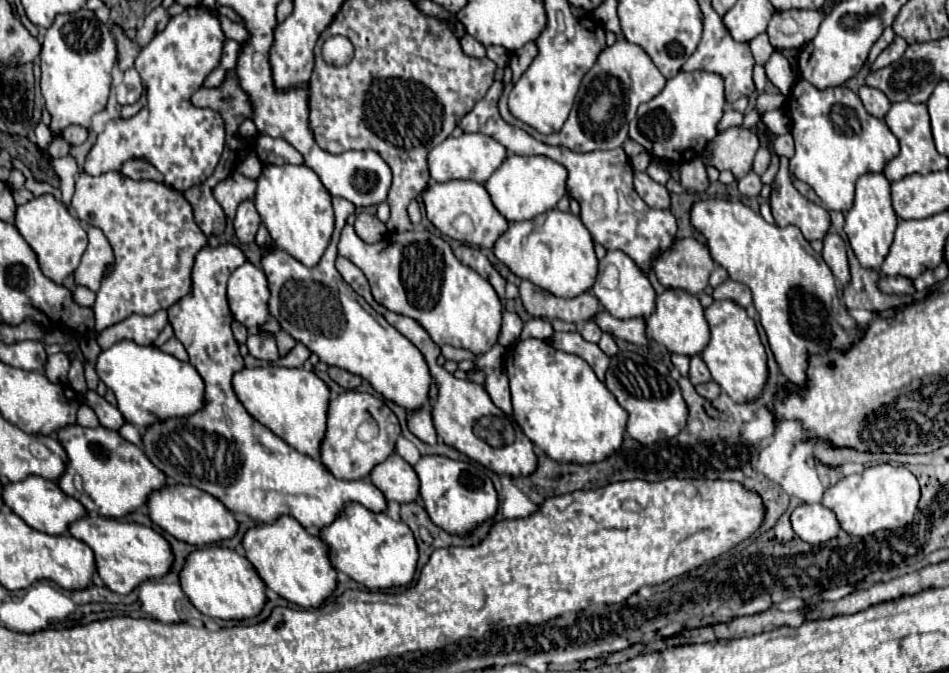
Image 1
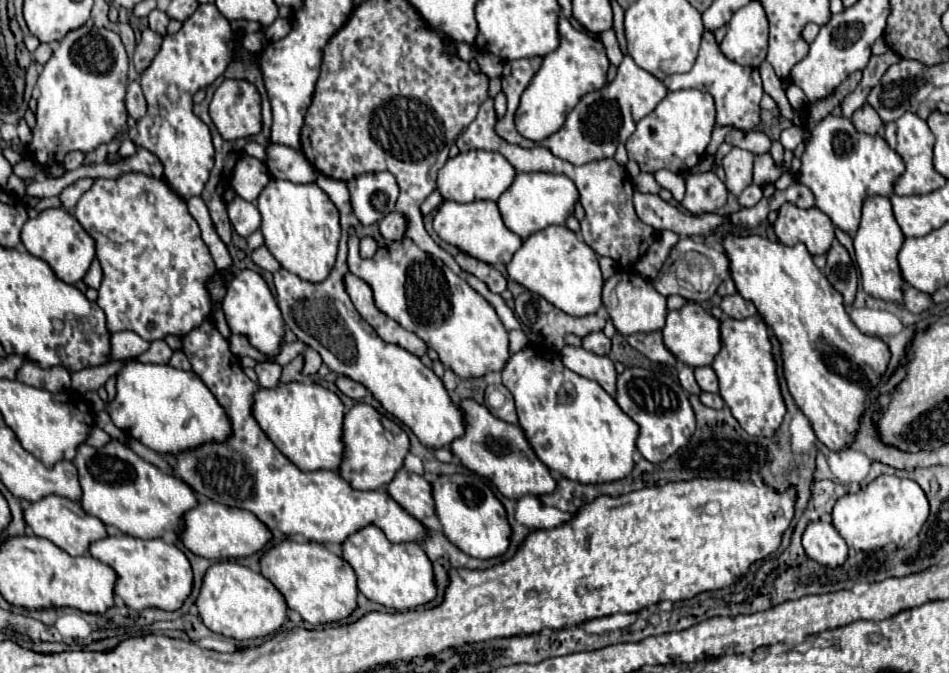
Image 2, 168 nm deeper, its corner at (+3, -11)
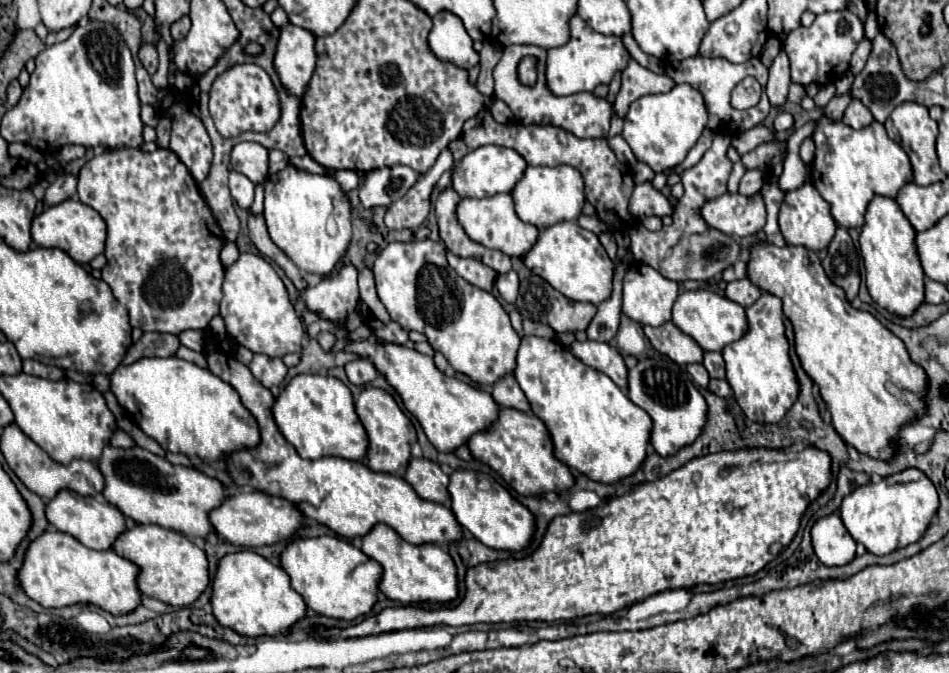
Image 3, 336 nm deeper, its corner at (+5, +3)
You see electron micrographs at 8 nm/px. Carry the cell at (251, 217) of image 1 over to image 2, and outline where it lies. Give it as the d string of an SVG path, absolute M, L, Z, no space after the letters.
M235 196L233 202L227 206L227 212L229 212L229 220L239 236L249 238L255 230L259 230L261 214L253 202L245 202L243 198Z

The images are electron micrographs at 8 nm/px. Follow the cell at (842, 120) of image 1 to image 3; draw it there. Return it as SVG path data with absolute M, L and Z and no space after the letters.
M825 116L819 120L819 126L813 134L815 140L815 160L811 166L811 178L813 178L813 186L819 190L819 194L823 196L825 202L829 202L831 206L831 214L835 218L835 222L841 228L861 228L865 224L865 210L869 206L869 202L873 200L873 196L887 196L887 198L895 198L897 192L901 190L901 186L905 186L907 182L913 182L913 170L911 170L911 162L909 156L905 154L905 150L893 142L883 124L873 122L861 130L853 130L849 126L845 126L843 122L831 122Z

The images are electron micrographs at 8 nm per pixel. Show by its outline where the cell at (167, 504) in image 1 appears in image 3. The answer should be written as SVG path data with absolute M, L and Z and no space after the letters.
M239 492L209 514L215 534L239 546L265 546L289 540L303 526L303 512L289 500L265 492Z

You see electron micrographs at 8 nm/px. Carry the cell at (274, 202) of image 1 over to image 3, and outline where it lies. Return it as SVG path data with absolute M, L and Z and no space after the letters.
M287 166L285 170L269 176L265 180L265 220L273 242L307 274L325 276L335 270L335 266L345 258L347 246L351 242L351 206L349 198L341 190L339 182L331 176L317 176L305 170Z

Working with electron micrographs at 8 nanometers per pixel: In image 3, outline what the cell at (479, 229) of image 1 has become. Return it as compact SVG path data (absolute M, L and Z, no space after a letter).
M497 194L491 198L463 198L459 208L457 208L457 216L459 222L463 224L467 236L487 248L499 250L507 256L515 256L515 258L523 258L537 242L539 230L533 224L523 222L517 214L515 214L515 206L513 206L513 198L511 194Z

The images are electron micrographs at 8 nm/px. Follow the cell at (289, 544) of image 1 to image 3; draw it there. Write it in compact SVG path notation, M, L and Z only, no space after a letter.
M333 536L293 540L281 554L281 566L289 574L293 590L321 616L353 622L355 618L369 614L377 602L383 568L349 540Z

